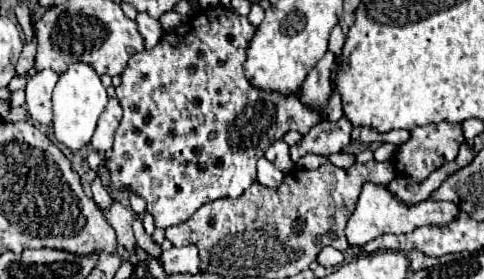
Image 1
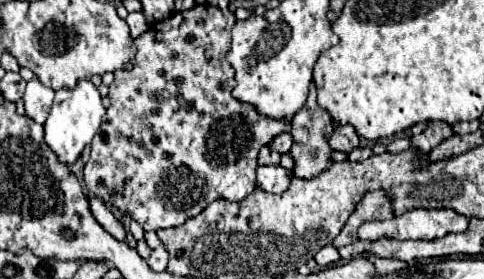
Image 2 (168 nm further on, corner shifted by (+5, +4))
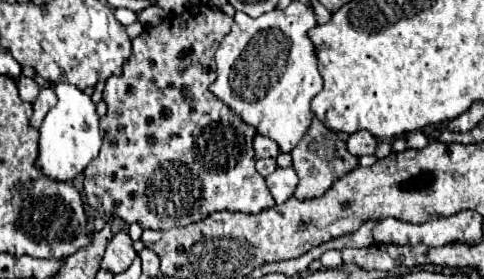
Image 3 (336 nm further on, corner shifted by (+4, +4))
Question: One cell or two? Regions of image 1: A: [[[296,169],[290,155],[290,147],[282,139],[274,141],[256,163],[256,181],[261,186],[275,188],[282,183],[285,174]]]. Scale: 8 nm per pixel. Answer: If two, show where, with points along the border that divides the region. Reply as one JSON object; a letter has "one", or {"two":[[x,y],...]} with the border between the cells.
{"A":{"two":[[264,155],[274,166],[284,174]]}}

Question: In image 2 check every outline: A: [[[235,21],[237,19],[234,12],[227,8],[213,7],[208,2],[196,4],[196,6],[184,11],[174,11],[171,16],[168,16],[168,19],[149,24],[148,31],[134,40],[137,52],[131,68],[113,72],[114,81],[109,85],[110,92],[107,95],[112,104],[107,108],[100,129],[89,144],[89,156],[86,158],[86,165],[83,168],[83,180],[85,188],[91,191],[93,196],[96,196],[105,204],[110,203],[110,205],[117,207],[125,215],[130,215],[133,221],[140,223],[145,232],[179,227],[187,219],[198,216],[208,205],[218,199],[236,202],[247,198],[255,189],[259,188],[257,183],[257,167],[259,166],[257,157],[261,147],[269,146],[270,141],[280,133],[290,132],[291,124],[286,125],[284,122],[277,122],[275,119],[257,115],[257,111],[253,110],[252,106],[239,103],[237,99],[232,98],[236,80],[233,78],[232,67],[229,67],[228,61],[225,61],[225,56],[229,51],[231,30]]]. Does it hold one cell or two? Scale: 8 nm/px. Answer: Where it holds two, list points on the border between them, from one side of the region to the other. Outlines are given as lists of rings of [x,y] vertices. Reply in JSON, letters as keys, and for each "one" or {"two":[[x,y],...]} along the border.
{"A":"one"}

